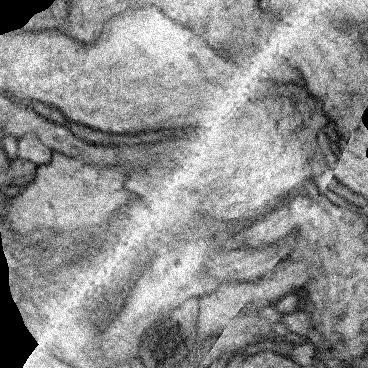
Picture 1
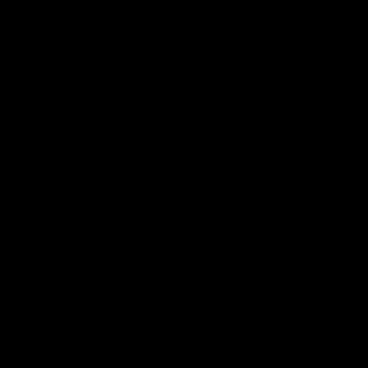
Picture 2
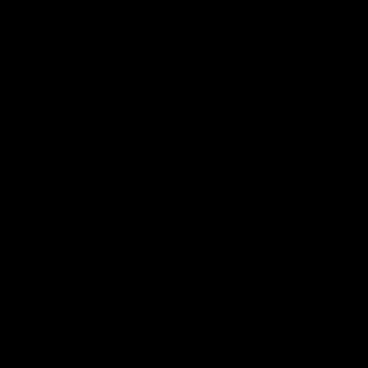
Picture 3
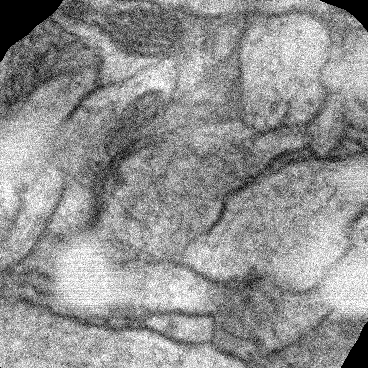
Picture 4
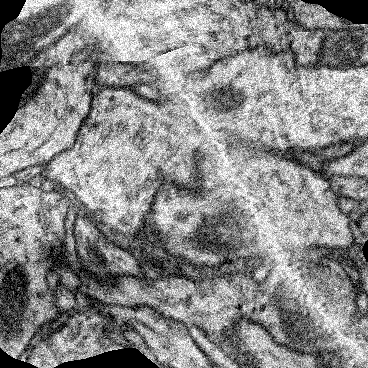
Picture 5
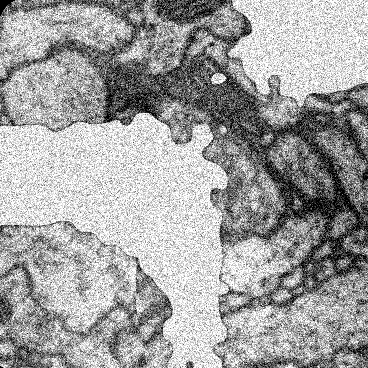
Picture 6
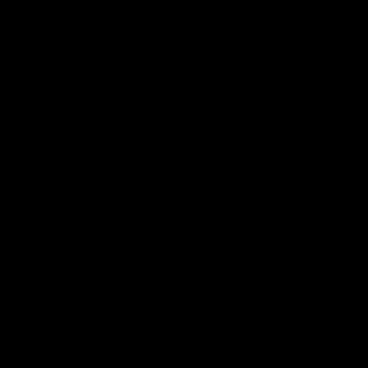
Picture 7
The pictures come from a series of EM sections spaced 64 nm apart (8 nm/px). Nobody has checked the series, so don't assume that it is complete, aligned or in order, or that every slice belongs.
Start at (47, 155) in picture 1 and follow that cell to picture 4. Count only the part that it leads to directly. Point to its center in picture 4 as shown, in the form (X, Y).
(327, 129)

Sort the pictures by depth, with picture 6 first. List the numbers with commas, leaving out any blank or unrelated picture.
6, 4, 1, 5

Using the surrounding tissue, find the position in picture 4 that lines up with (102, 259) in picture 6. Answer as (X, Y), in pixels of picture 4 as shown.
(283, 223)

